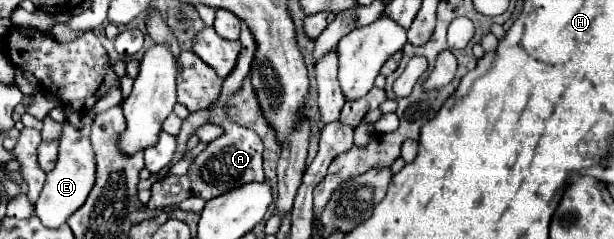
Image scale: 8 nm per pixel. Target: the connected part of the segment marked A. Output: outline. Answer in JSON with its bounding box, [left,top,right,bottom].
[146,24,264,210]

